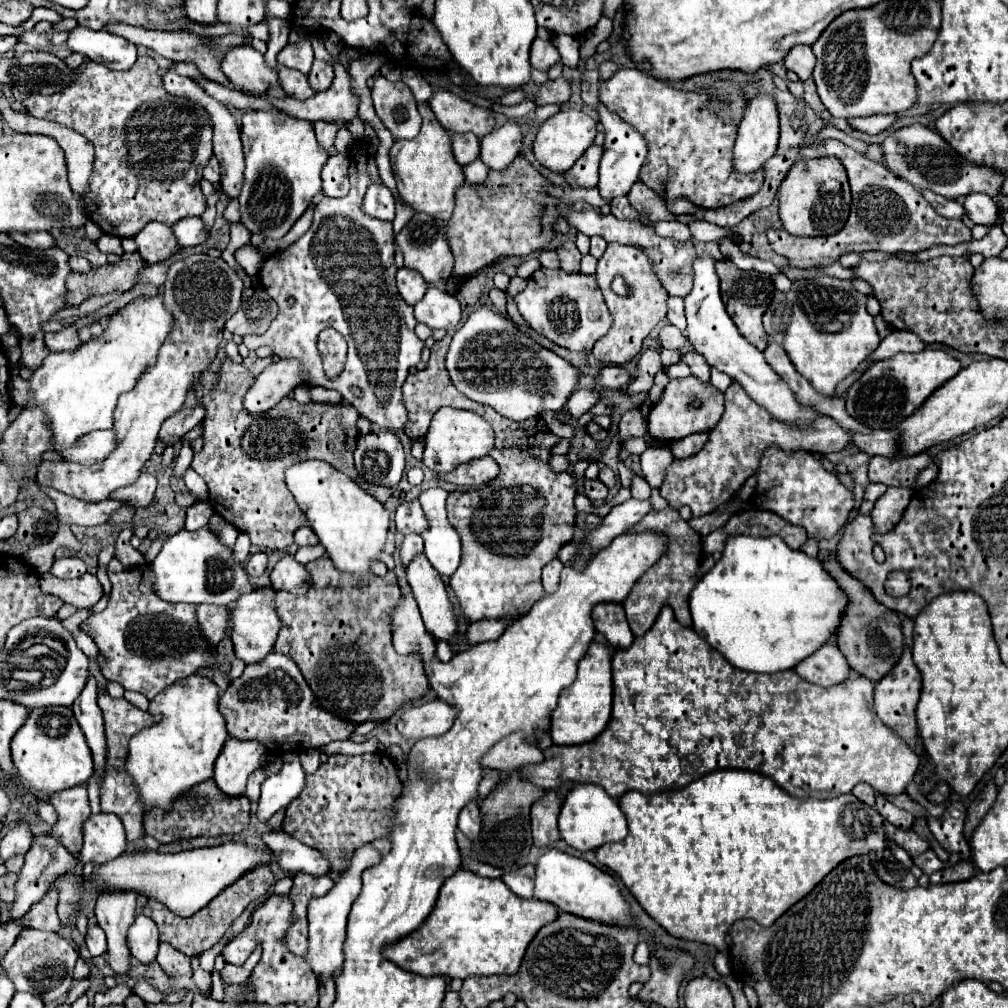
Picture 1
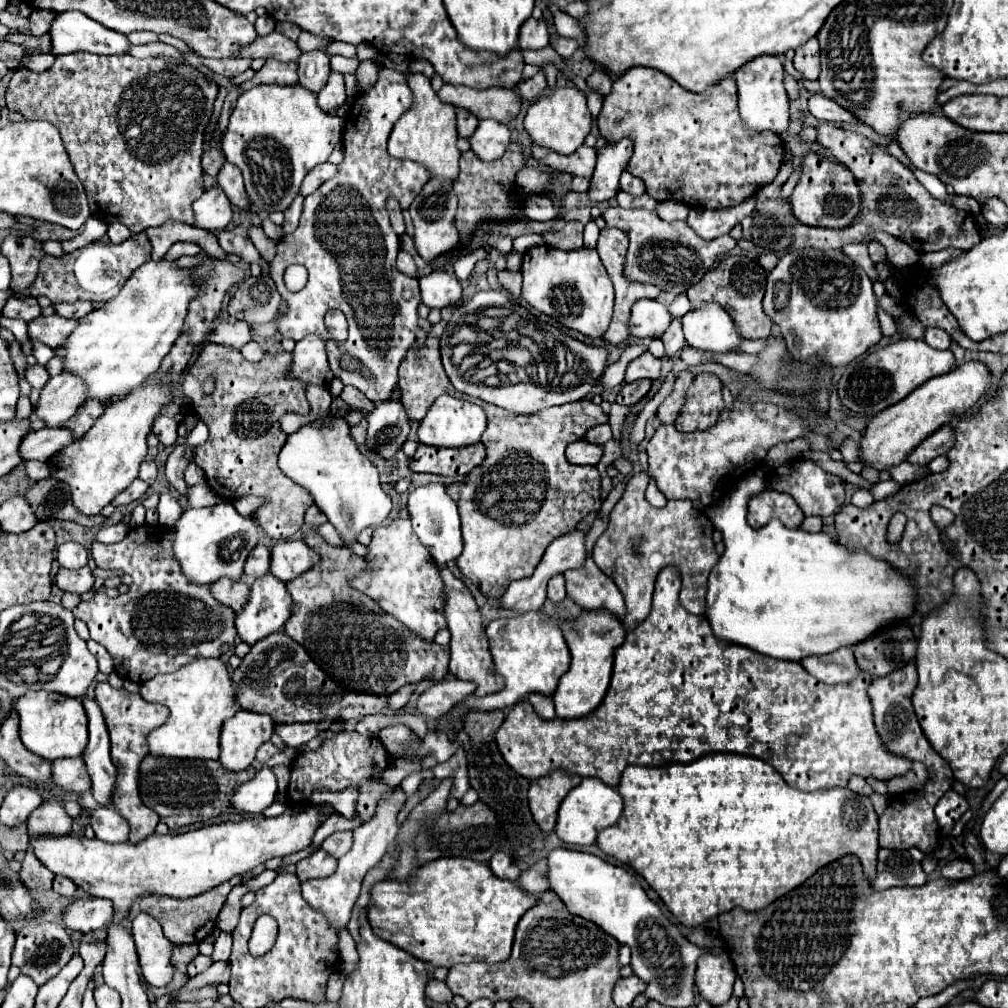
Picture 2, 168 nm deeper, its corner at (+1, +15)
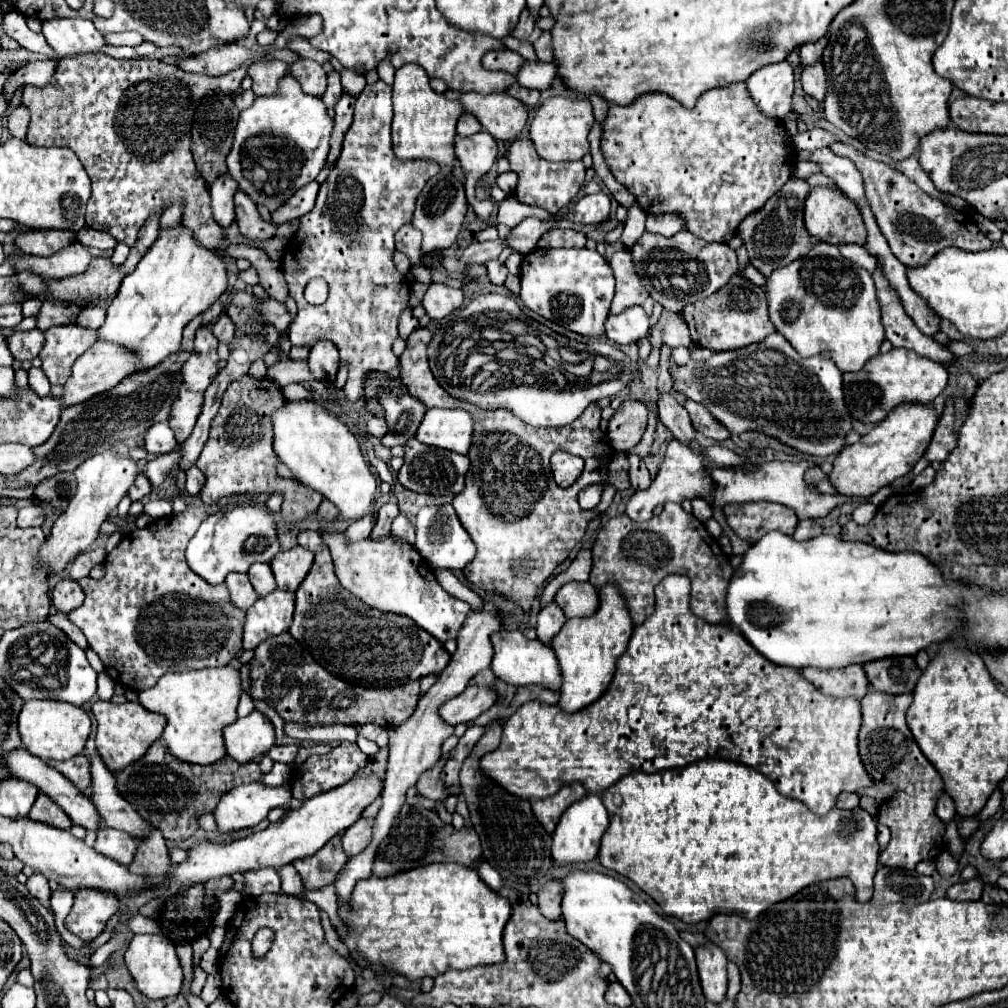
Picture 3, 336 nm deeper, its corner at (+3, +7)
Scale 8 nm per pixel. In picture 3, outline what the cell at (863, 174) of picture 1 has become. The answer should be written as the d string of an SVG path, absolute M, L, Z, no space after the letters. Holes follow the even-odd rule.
M833 143L829 147L835 155L849 157L855 167L861 171L865 181L865 191L869 193L869 205L873 209L873 215L877 219L877 225L885 239L889 241L889 247L893 249L893 255L905 265L905 267L917 267L931 261L939 251L945 247L959 247L965 251L983 251L993 247L993 243L975 229L975 225L969 225L965 215L961 211L951 211L947 205L943 205L939 199L929 197L925 191L921 191L913 181L909 181L903 173L889 167L887 163L875 161L867 157L863 151L855 149L847 143Z

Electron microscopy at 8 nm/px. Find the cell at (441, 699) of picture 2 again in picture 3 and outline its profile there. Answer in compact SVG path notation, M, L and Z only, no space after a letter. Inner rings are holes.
M469 685L461 695L445 701L439 707L439 715L449 725L469 723L477 719L481 713L485 713L495 701L497 701L497 693L493 693L491 689Z

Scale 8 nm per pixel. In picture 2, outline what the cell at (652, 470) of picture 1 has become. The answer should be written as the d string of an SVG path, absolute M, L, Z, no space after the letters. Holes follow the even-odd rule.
M653 479L649 481L649 487L647 487L647 493L645 493L645 499L647 499L653 507L665 507L665 503L667 503L665 495L655 487L655 481L653 481Z

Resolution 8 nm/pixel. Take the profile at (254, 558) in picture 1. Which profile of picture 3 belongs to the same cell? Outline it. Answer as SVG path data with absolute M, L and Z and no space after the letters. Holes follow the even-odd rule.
M253 563L253 565L249 567L247 575L249 575L249 581L253 583L253 587L255 587L255 591L257 591L259 595L271 593L271 591L277 587L269 563Z

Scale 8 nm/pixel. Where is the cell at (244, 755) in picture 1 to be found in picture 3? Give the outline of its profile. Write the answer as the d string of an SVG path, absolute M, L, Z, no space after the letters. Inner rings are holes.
M253 711L227 725L223 729L223 739L227 757L239 765L245 765L249 761L261 759L275 745L275 731L267 715Z

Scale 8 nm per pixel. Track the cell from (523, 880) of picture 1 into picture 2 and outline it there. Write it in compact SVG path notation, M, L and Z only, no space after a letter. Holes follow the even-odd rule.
M541 859L531 869L523 871L517 883L533 895L543 893L543 891L551 891L551 885L547 885L547 861Z

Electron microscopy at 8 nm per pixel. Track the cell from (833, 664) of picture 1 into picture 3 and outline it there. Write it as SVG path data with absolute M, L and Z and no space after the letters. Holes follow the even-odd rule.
M847 665L843 669L813 669L801 671L807 681L811 681L821 693L833 697L857 697L863 699L869 691L869 681L861 665Z

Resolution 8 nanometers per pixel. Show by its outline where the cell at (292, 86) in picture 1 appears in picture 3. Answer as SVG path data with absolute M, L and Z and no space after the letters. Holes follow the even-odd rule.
M269 61L269 65L251 65L247 73L253 77L255 95L275 95L279 81L289 73L289 65L283 61Z

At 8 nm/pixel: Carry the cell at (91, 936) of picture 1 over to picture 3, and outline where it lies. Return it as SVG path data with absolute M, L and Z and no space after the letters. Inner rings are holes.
M75 893L75 903L65 919L65 927L81 941L95 939L105 923L119 911L119 901L101 897L101 893Z

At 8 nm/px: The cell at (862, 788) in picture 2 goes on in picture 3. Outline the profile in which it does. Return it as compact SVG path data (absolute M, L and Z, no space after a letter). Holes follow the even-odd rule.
M841 793L837 797L837 807L839 809L855 809L855 807L859 807L859 795L857 793Z

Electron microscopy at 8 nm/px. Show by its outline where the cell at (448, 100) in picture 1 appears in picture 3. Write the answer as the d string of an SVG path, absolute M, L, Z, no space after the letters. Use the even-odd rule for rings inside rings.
M465 93L459 97L459 103L467 113L475 115L483 129L487 129L499 141L513 141L527 123L527 107L507 93Z

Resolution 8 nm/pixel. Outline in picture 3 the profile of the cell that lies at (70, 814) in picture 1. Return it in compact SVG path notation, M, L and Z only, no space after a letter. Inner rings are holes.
M85 755L71 757L69 761L47 761L47 765L57 769L61 775L65 775L79 791L85 791L91 785L89 761Z

